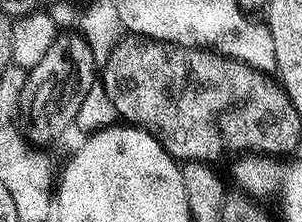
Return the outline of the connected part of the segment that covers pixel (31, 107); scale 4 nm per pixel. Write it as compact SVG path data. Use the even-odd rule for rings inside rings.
M59 35L58 40L48 50L43 61L38 62L34 68L25 73L23 90L19 98L19 118L18 126L21 129L22 139L26 144L54 144L66 131L75 127L75 120L80 112L80 106L84 103L84 98L89 92L89 88L96 83L96 64L94 68L94 56L81 39L75 35Z

